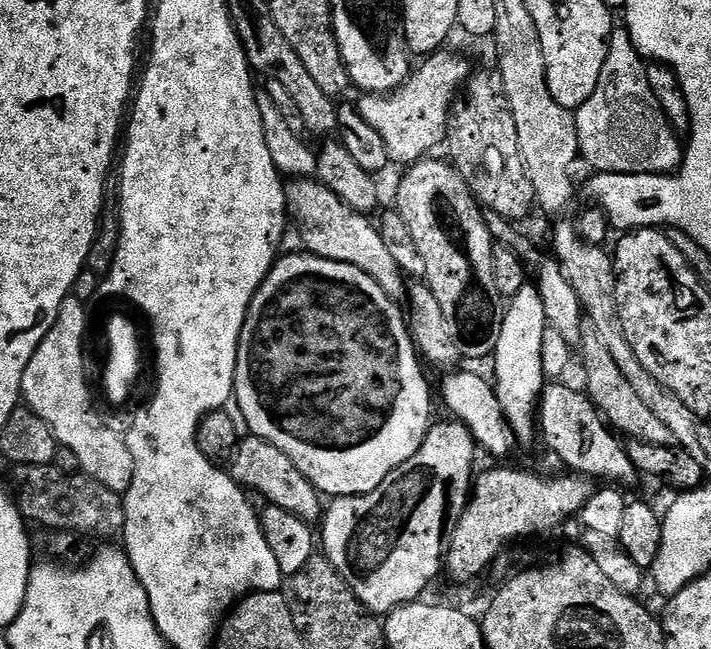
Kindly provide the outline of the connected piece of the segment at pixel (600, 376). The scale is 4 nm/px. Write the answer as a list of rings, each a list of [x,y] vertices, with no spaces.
[[[585,322],[582,326],[582,338],[580,339],[582,349],[584,348],[584,380],[588,398],[591,400],[600,415],[621,437],[638,442],[650,442],[654,446],[673,446],[676,443],[674,434],[670,434],[669,428],[660,421],[654,413],[649,410],[634,394],[630,382],[622,375],[622,370],[618,370],[614,357],[606,350],[602,338],[598,338],[598,330],[594,326]]]

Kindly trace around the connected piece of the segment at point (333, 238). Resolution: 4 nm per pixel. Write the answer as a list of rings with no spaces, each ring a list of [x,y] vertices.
[[[292,178],[287,181],[284,189],[288,199],[288,215],[291,223],[296,224],[300,231],[300,240],[305,244],[307,251],[313,256],[323,260],[333,260],[334,262],[346,262],[350,266],[358,266],[386,294],[391,300],[400,302],[406,296],[406,277],[400,271],[398,262],[390,255],[390,250],[386,250],[386,242],[382,242],[382,234],[375,223],[372,224],[367,215],[354,211],[338,194],[334,194],[325,184],[321,184],[315,178]]]

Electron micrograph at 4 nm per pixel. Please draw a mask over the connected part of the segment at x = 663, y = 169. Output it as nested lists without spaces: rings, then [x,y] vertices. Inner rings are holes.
[[[613,31],[598,86],[574,115],[580,156],[593,173],[672,174],[684,162],[681,137],[658,106],[658,98],[650,90],[645,57],[636,51],[627,31]]]

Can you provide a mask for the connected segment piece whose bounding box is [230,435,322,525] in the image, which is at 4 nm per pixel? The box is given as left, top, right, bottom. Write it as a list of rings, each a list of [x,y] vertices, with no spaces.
[[[249,435],[241,439],[240,445],[236,447],[236,454],[230,461],[230,475],[237,484],[258,490],[258,494],[266,494],[269,504],[282,506],[282,510],[290,510],[290,514],[298,514],[298,518],[302,518],[307,524],[315,525],[321,519],[321,493],[309,482],[306,474],[302,474],[302,470],[298,470],[298,466],[294,466],[294,462],[290,462],[290,458],[282,454],[282,450],[278,450],[278,446],[262,438]]]

